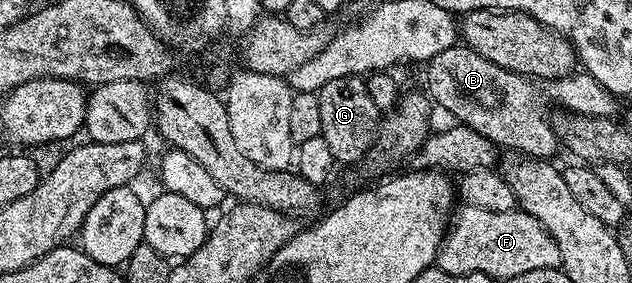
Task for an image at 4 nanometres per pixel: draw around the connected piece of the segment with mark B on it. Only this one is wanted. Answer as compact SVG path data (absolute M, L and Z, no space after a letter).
M455 45L444 49L444 53L436 53L427 63L424 64L426 71L426 87L424 91L435 104L438 103L450 115L455 115L457 122L463 127L476 129L488 141L492 141L495 147L514 151L510 153L521 153L523 156L532 159L549 160L554 150L559 150L560 144L552 124L551 116L546 113L550 103L555 103L556 108L573 111L576 115L592 115L595 117L610 117L615 113L614 103L616 96L608 89L604 89L591 75L575 73L563 79L547 79L545 82L535 81L529 75L517 75L492 61L488 57L480 57L470 47Z

